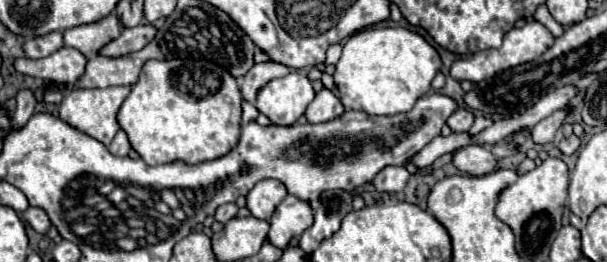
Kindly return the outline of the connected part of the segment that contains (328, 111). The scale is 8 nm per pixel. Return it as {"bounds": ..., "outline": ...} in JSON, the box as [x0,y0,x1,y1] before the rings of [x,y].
{"bounds":[306,88,344,124],"outline":[[[322,88],[316,98],[308,104],[306,108],[306,120],[310,124],[320,124],[320,122],[330,122],[334,118],[338,118],[344,112],[342,102],[326,88]]]}

